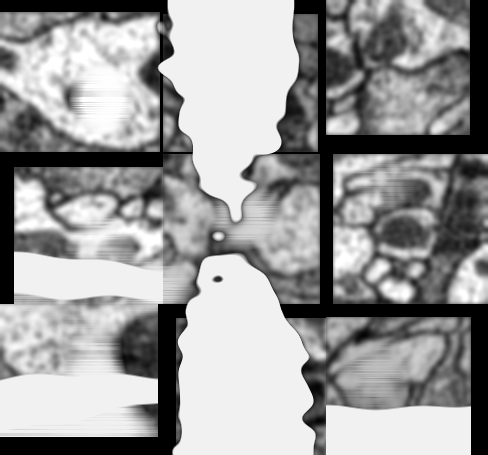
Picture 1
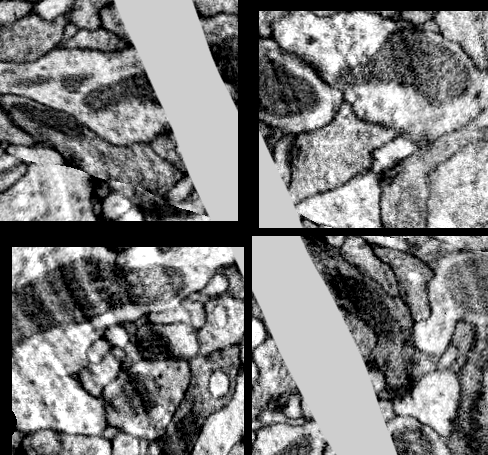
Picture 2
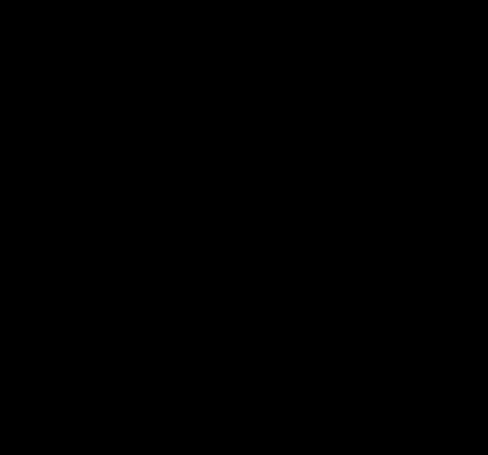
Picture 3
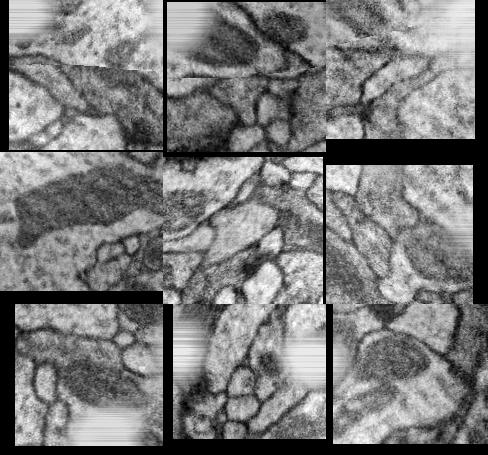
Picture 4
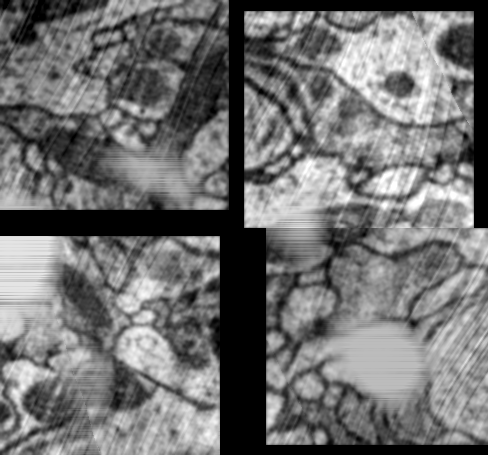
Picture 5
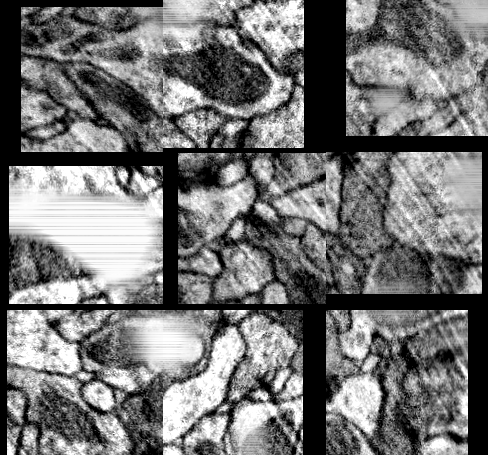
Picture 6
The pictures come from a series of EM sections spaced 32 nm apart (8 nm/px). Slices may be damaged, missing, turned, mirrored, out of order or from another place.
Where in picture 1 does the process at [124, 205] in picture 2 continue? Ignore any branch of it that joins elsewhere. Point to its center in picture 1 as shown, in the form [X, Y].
[89, 211]

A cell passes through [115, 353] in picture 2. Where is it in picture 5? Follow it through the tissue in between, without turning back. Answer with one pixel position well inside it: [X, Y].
[105, 62]

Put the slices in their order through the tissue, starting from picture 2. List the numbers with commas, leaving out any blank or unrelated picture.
2, 6, 4, 5, 1

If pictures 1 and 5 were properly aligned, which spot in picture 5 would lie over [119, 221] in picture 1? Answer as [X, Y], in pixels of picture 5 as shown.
[434, 187]

